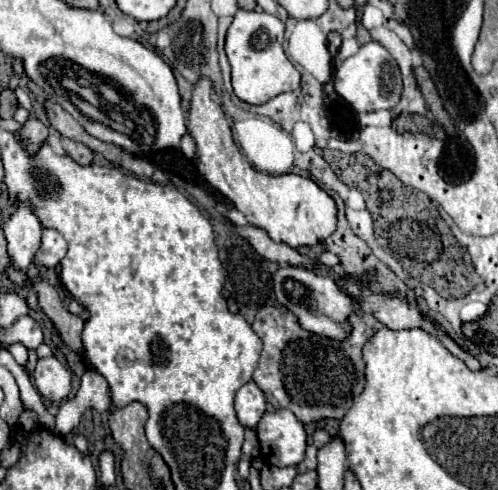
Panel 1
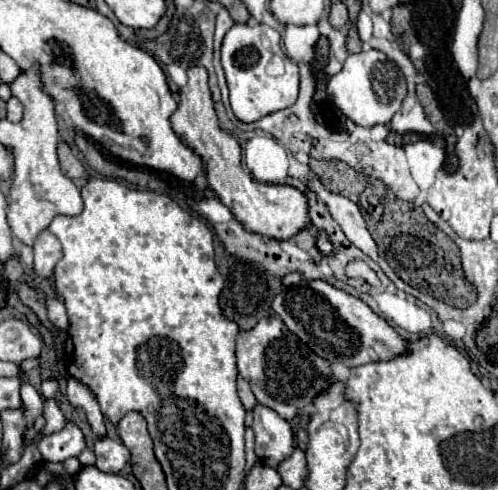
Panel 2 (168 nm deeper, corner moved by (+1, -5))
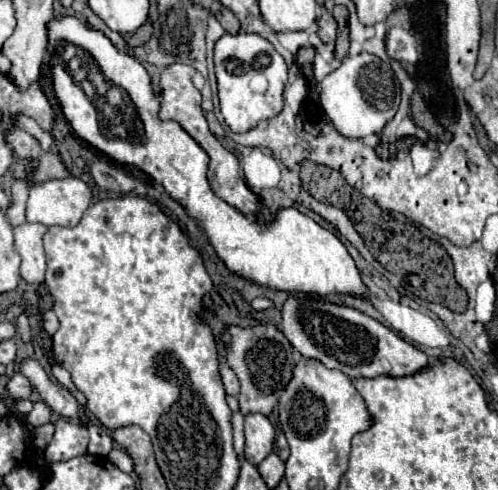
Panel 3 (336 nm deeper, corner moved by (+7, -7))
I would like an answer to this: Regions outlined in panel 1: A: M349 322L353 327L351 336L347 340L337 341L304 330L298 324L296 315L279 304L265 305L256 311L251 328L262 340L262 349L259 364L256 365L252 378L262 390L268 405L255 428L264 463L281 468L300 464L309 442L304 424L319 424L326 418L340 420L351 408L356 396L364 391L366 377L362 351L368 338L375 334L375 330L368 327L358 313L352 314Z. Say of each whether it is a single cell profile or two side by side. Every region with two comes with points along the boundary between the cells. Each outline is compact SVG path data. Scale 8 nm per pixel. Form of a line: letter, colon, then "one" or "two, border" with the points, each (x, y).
A: two, border (266, 411), (273, 411), (279, 407), (287, 408), (303, 425)

